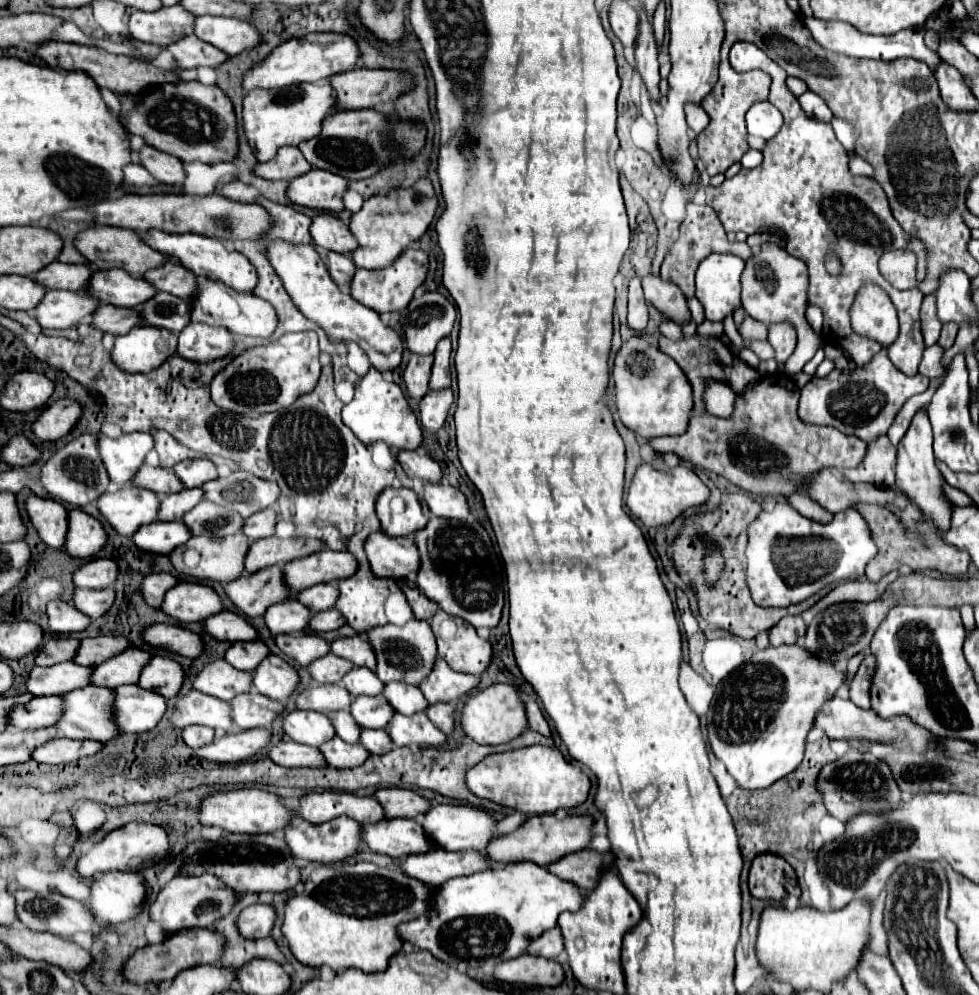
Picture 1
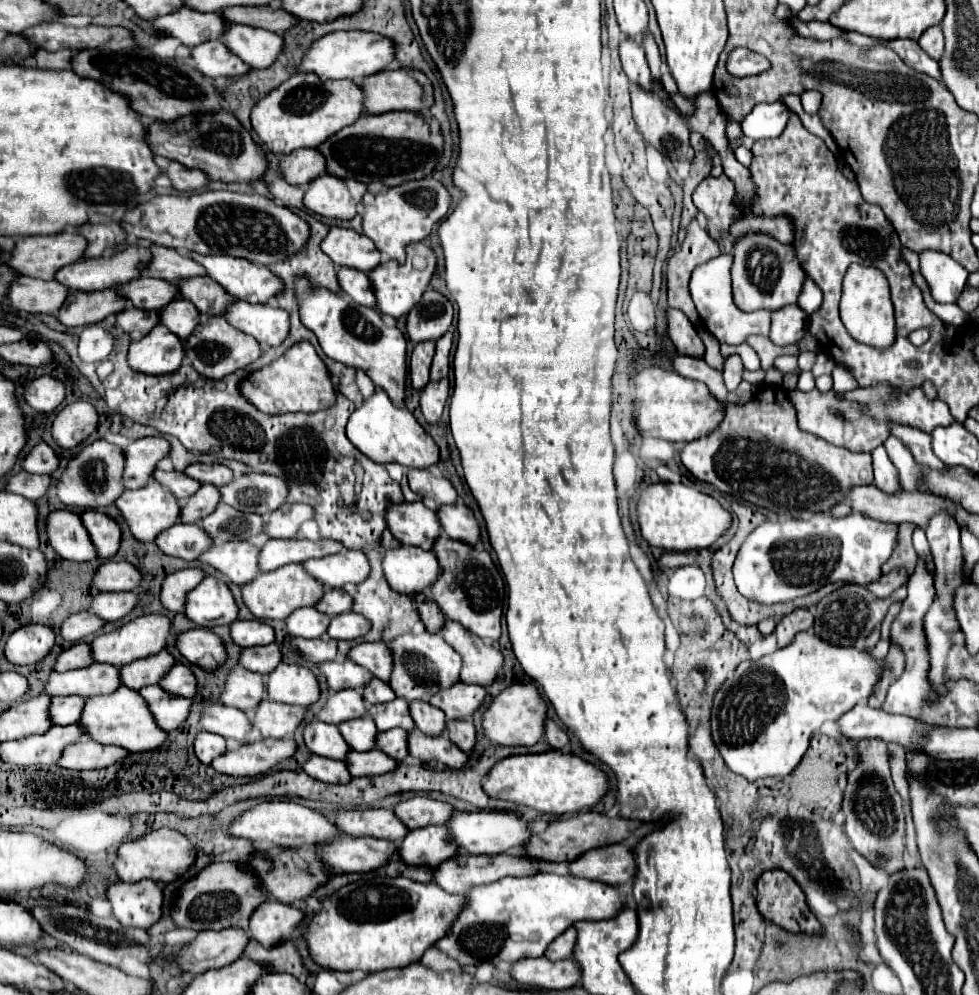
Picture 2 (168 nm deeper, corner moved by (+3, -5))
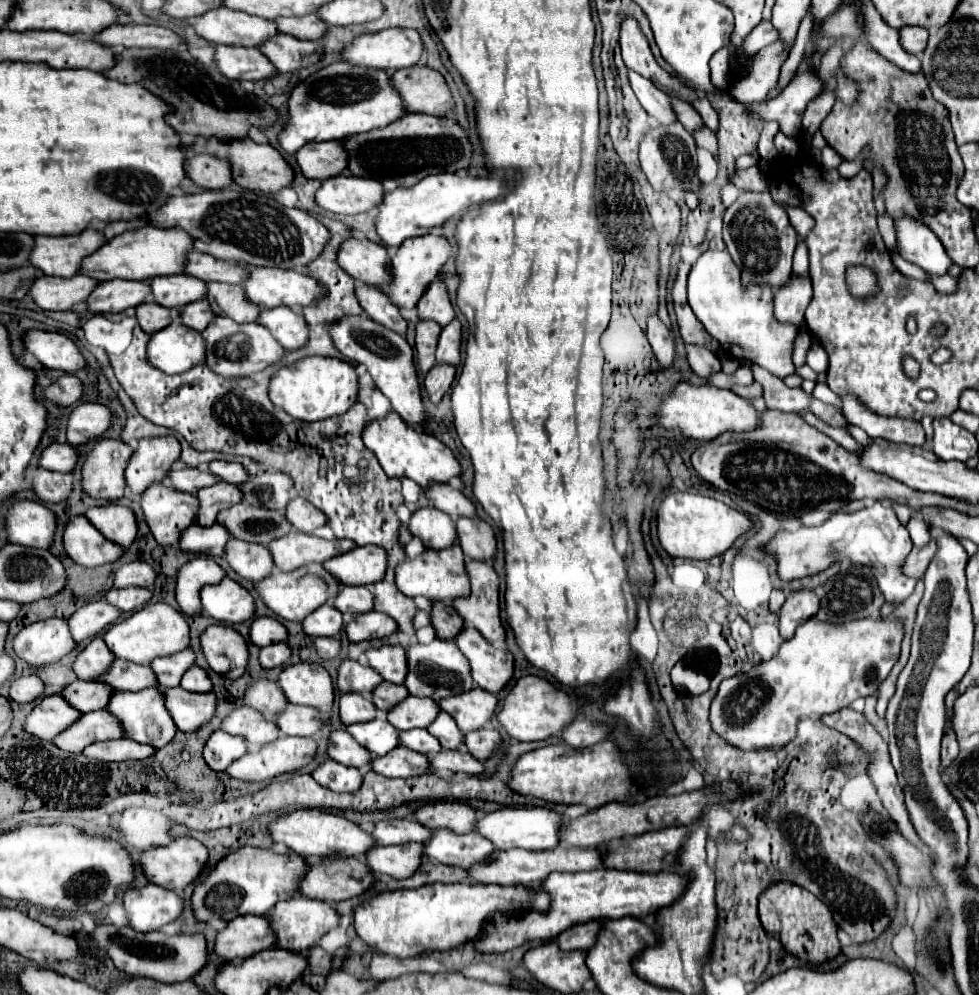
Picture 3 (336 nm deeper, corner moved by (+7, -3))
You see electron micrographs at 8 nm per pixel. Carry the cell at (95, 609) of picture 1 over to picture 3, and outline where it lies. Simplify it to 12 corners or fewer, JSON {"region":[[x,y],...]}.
{"region":[[146,587],[106,591],[106,601],[122,613],[142,609],[152,593]]}

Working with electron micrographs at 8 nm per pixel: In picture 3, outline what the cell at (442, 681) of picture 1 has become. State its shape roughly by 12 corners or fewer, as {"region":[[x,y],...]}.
{"region":[[474,685],[438,701],[462,733],[490,723],[496,695]]}

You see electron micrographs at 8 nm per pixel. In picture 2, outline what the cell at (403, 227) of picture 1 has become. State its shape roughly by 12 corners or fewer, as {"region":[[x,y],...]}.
{"region":[[434,177],[406,181],[366,205],[364,235],[384,261],[406,259],[446,217]]}

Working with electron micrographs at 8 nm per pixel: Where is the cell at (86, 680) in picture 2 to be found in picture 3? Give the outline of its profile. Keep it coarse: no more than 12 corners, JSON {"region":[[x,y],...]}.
{"region":[[114,659],[92,681],[114,691],[154,687],[148,665]]}

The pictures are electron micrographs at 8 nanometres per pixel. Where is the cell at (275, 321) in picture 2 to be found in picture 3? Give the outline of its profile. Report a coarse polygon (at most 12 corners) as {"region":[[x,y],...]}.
{"region":[[290,307],[262,309],[256,321],[284,349],[308,341],[304,317]]}

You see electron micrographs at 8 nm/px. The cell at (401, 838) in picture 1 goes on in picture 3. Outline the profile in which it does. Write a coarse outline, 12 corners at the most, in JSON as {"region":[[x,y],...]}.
{"region":[[432,829],[424,841],[434,863],[464,867],[494,847],[474,831]]}

